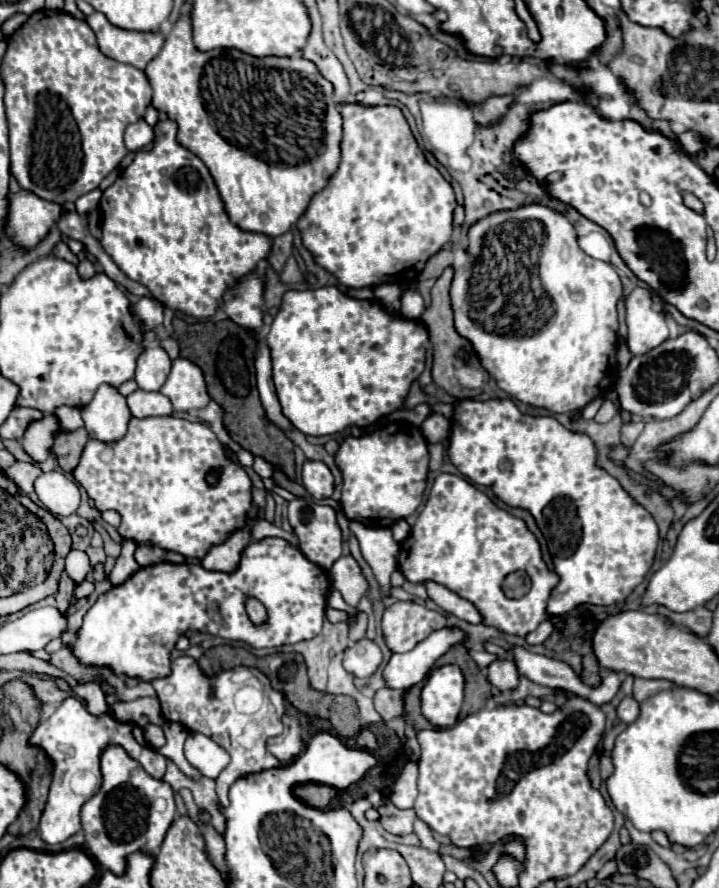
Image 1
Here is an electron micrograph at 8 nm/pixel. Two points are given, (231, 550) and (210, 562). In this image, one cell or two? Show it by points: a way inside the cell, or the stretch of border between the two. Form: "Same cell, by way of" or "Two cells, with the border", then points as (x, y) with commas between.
Same cell, by way of (219, 554)

